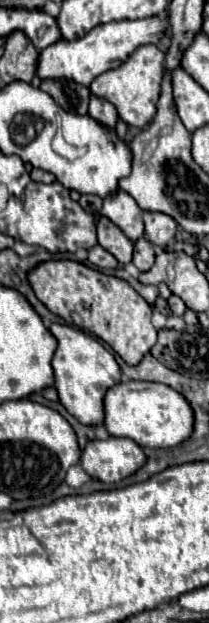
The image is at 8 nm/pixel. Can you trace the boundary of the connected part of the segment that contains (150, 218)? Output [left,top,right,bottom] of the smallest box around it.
[144,213,176,247]

